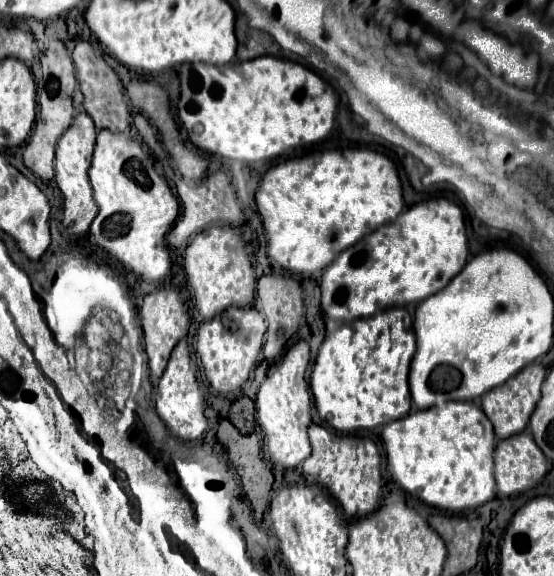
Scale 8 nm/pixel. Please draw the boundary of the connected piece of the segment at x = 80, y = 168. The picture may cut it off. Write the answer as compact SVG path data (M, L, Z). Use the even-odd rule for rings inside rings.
M80 111L74 117L74 123L70 129L60 137L56 145L56 161L54 161L54 171L56 171L56 183L64 195L64 225L68 227L70 233L80 235L86 233L94 217L98 215L96 201L92 199L92 187L88 181L88 167L92 163L92 151L96 145L96 127L94 121L86 111Z

